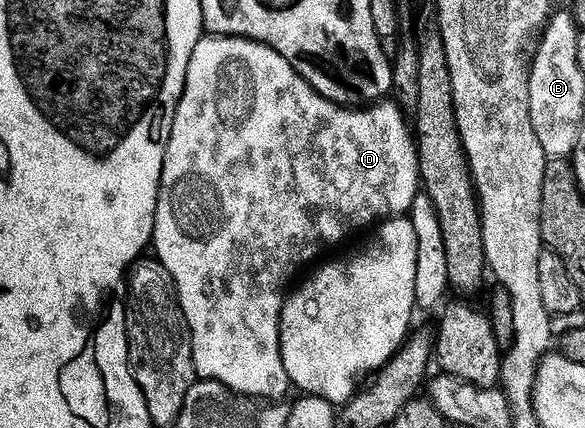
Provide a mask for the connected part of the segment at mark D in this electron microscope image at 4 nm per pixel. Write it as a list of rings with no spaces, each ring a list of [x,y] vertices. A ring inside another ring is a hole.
[[[201,35],[186,66],[186,82],[174,110],[170,138],[166,142],[150,241],[151,247],[156,247],[155,259],[166,266],[166,270],[170,270],[170,278],[174,278],[176,283],[182,314],[186,314],[186,322],[190,326],[192,361],[197,377],[217,380],[242,396],[259,398],[265,402],[284,398],[290,389],[290,381],[280,357],[280,311],[286,299],[288,279],[312,261],[322,246],[336,244],[352,232],[372,223],[375,225],[394,215],[405,215],[418,195],[419,178],[413,129],[404,112],[391,99],[385,98],[371,106],[338,105],[315,92],[297,74],[294,66],[290,66],[290,62],[270,46],[259,44],[257,40],[247,40],[245,36]]]

